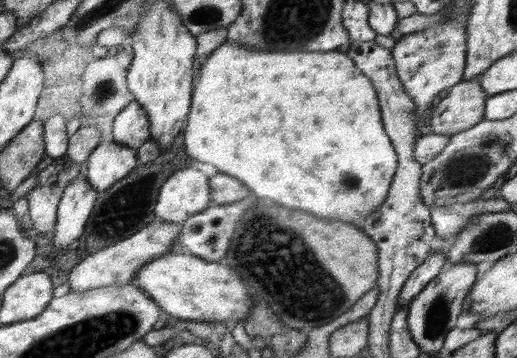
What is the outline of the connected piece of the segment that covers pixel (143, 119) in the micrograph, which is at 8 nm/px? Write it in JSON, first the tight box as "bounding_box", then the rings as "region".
{"bounding_box":[113,100,151,150],"region":[[[135,100],[115,119],[113,138],[120,144],[139,150],[151,138],[150,128],[150,118],[144,105]]]}

